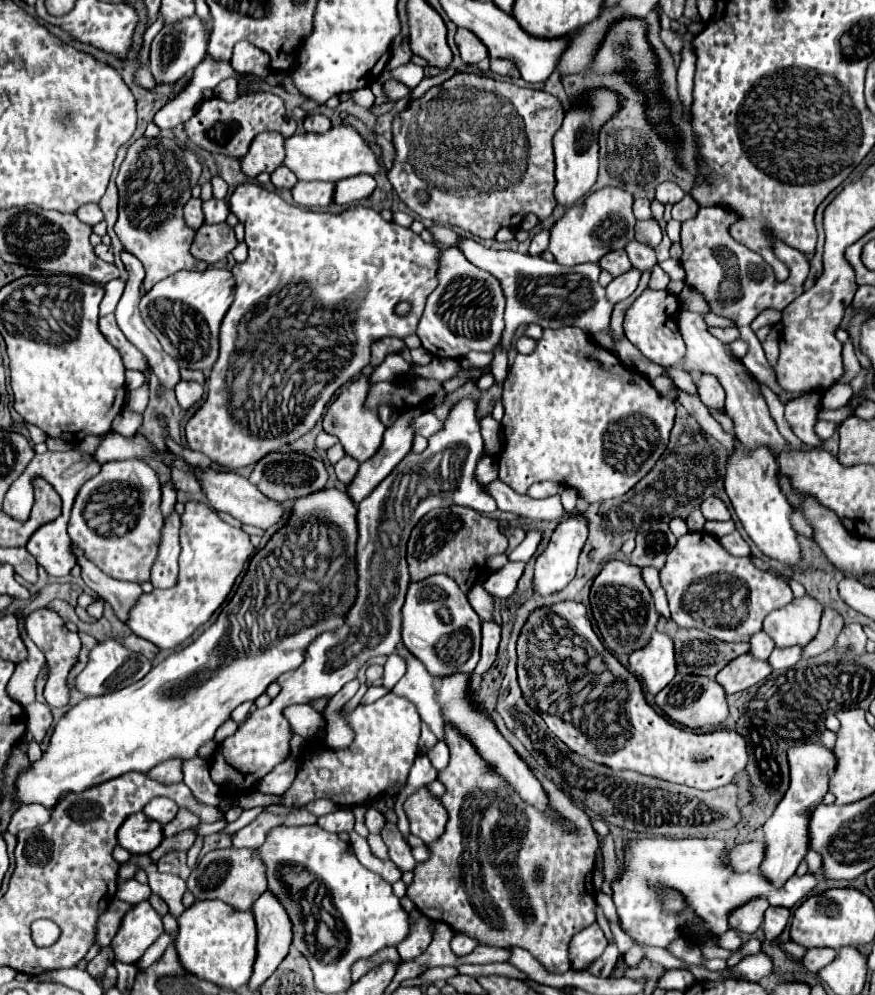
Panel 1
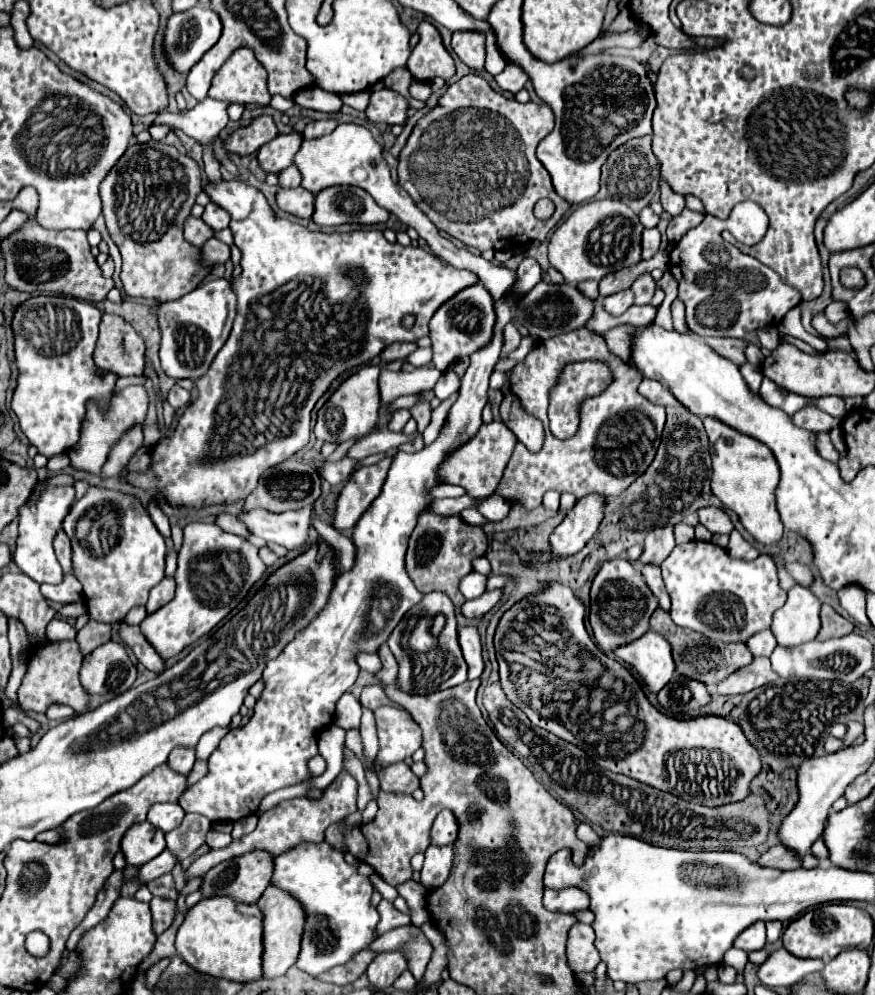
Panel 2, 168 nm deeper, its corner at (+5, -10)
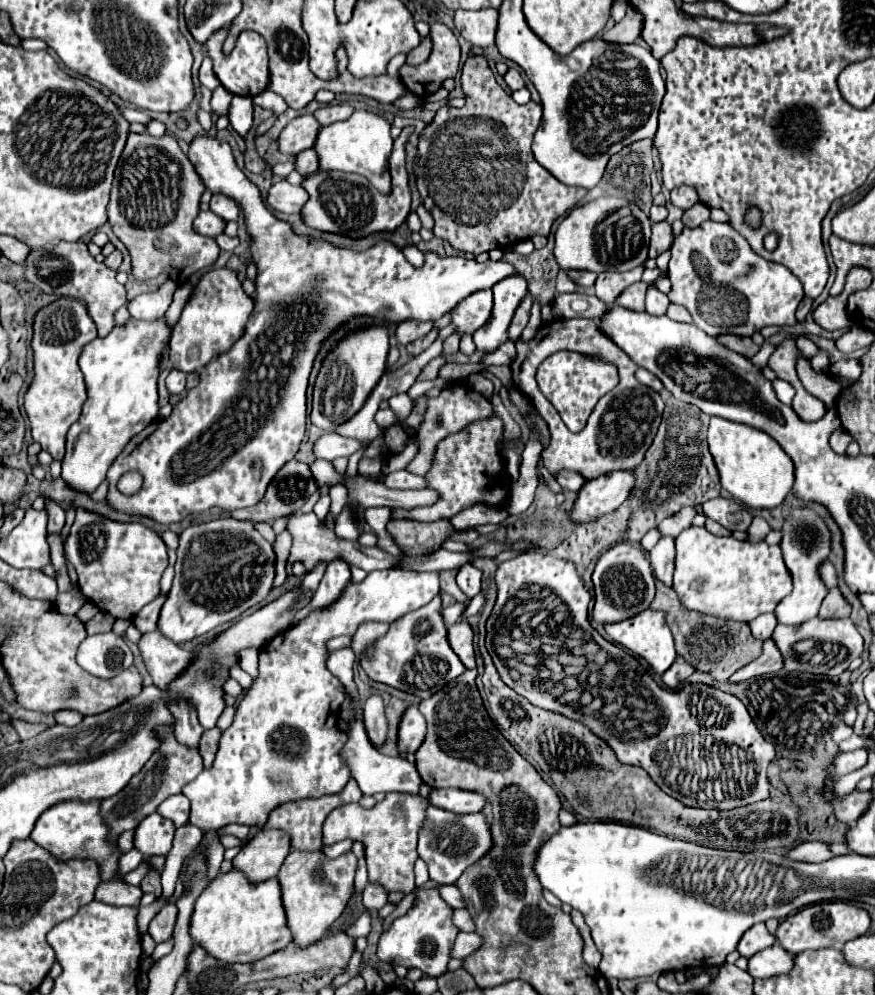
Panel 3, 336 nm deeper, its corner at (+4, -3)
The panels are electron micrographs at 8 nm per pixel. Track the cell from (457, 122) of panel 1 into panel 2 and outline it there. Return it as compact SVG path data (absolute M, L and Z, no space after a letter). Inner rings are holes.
M476 73L464 75L458 83L450 85L440 99L440 105L426 113L414 127L406 147L400 153L398 185L410 193L420 211L446 235L462 241L478 251L516 251L530 241L544 241L550 229L572 207L556 195L550 175L536 159L538 143L554 129L554 115L548 105L536 105L532 101L518 103L496 93L486 79ZM550 197L556 211L550 219L540 221L534 217L534 205L538 199Z

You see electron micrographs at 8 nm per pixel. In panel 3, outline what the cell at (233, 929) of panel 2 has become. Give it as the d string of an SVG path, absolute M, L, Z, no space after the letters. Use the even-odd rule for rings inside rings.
M237 870L217 876L195 900L189 936L195 946L201 946L211 958L221 962L247 964L283 950L291 938L285 928L285 910L281 908L281 888L277 878L251 884Z

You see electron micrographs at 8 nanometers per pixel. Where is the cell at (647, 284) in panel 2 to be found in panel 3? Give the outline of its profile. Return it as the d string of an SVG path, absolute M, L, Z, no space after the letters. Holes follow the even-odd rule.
M649 286L647 296L645 296L645 310L649 314L661 316L661 314L665 314L667 306L669 306L669 298L663 292L659 292L655 286Z

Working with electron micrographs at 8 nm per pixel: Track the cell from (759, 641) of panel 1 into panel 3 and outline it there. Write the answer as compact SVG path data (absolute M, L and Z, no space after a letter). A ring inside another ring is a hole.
M771 612L769 614L761 614L761 616L757 616L755 620L749 622L751 634L755 638L759 638L759 640L769 640L771 634L773 634L773 630L775 630L775 626L777 626L777 618Z

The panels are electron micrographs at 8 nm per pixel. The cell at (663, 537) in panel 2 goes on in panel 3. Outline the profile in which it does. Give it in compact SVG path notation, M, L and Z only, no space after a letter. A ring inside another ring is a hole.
M693 506L681 508L677 514L665 518L665 520L657 526L657 530L661 532L661 536L671 536L671 538L675 538L675 536L679 536L685 528L691 526L693 516L695 516L695 508L693 508Z

